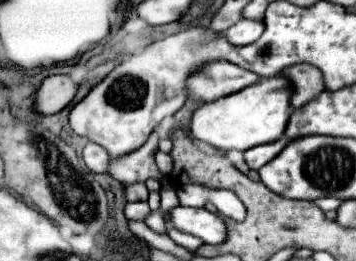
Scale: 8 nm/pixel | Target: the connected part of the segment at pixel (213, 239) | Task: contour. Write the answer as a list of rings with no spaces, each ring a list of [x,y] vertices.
[[[177,206],[171,210],[171,226],[177,230],[199,236],[205,244],[221,244],[225,242],[227,228],[221,216],[211,214],[205,208],[185,208]]]

